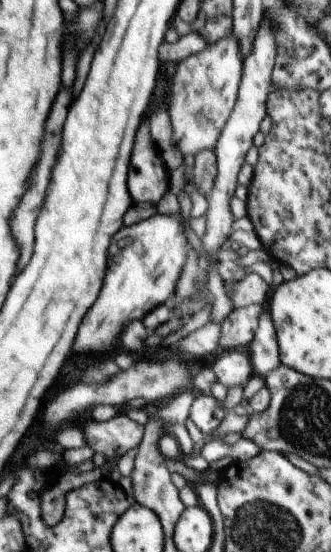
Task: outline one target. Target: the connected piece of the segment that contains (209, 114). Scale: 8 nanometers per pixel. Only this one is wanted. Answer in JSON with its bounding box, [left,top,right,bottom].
[169,35,244,155]

